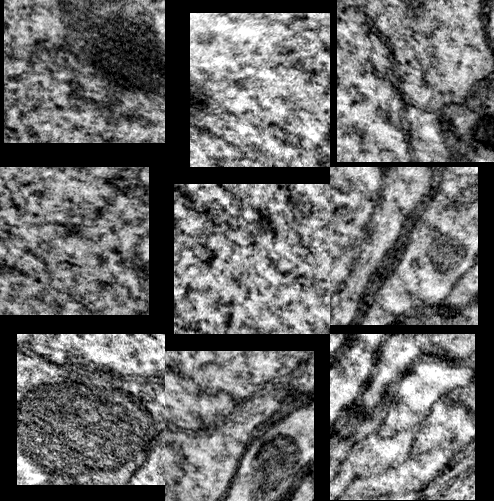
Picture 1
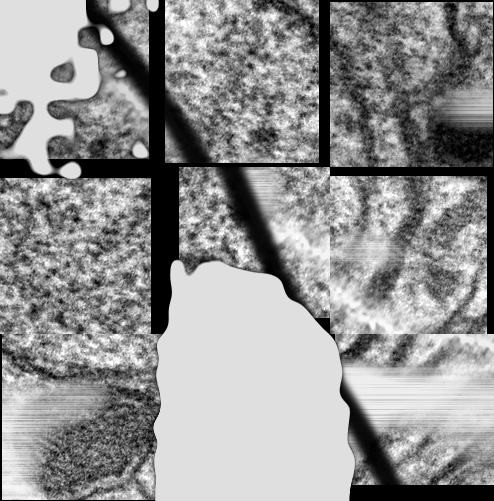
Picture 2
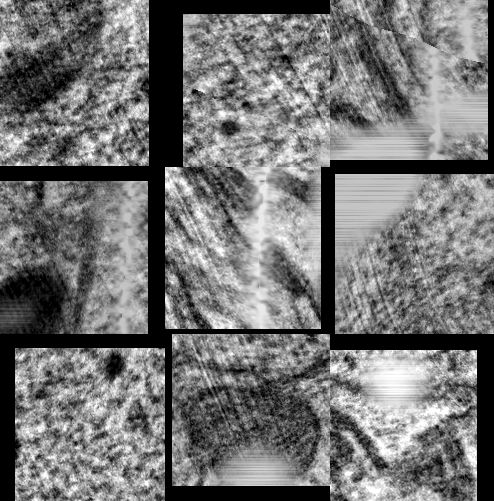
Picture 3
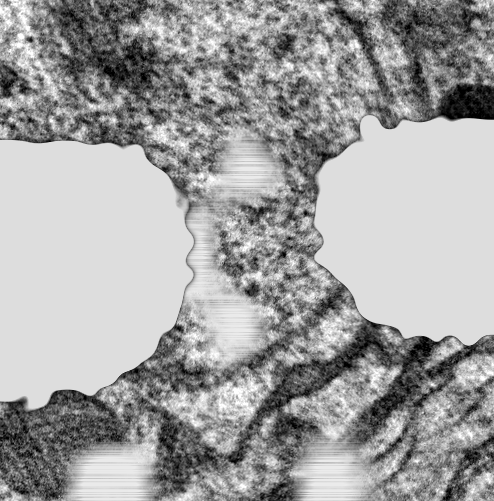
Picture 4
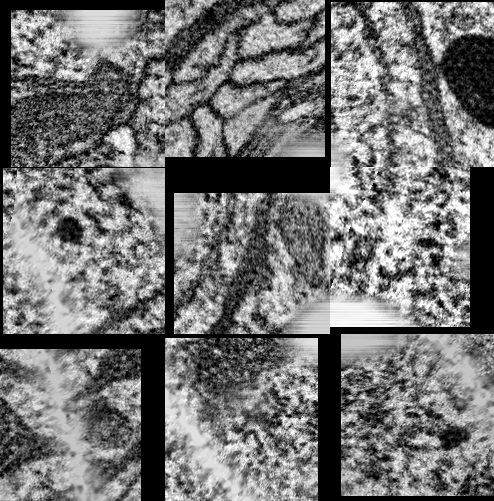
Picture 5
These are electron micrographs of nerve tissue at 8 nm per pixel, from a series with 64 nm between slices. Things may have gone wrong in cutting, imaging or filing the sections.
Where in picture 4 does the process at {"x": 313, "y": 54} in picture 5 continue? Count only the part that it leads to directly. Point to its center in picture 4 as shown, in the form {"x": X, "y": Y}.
{"x": 467, "y": 435}

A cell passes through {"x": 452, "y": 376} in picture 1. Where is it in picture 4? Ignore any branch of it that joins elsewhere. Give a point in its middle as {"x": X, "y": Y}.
{"x": 473, "y": 372}

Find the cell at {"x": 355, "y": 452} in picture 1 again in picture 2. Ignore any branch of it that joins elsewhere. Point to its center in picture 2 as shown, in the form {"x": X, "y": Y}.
{"x": 394, "y": 446}

